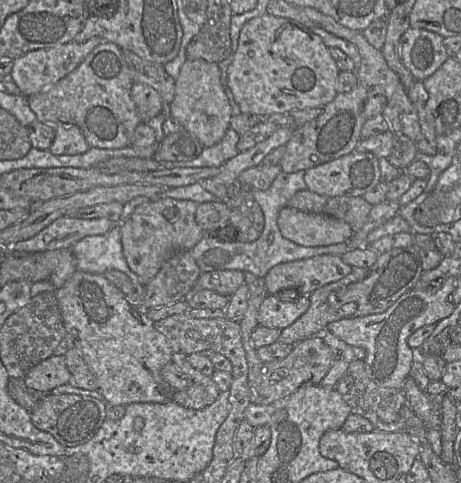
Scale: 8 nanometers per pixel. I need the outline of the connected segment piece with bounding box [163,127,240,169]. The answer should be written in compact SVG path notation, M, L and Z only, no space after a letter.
M229 127L224 137L217 144L204 148L196 158L183 162L165 161L163 169L176 167L220 167L239 153L236 147L239 138L240 134Z

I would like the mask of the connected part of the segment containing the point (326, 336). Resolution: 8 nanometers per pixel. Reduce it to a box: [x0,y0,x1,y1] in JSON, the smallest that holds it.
[314,330,366,388]

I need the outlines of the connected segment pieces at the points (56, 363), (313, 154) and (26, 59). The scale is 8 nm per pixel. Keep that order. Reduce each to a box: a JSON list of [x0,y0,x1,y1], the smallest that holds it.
[[23,354,70,392],[279,83,368,172],[10,37,104,96]]

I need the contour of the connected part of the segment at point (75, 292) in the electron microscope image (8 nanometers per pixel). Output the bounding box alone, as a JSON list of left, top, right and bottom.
[55,270,174,406]

